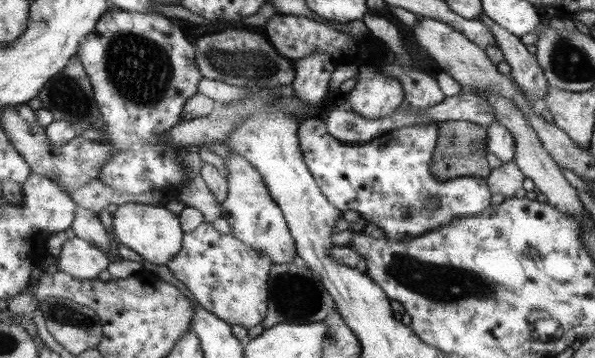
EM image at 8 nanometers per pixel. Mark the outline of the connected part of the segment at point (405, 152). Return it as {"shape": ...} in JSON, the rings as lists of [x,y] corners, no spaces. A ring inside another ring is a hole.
{"shape":[[[322,117],[301,119],[298,131],[305,162],[329,202],[342,213],[356,210],[369,224],[382,228],[390,240],[422,236],[446,222],[476,216],[491,206],[492,192],[486,177],[438,180],[429,169],[439,139],[437,124],[406,126],[354,146],[328,134]],[[432,198],[440,200],[433,211],[424,205]]]}

